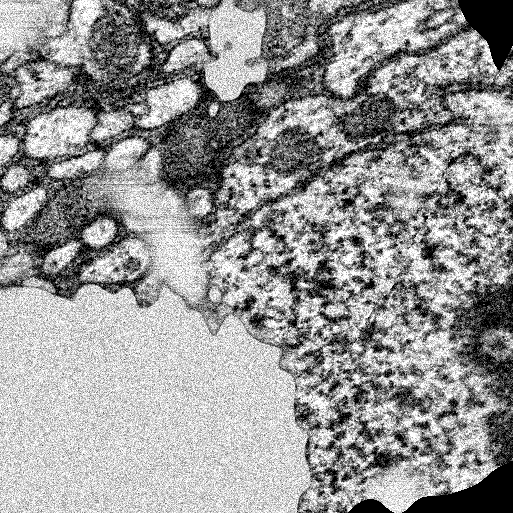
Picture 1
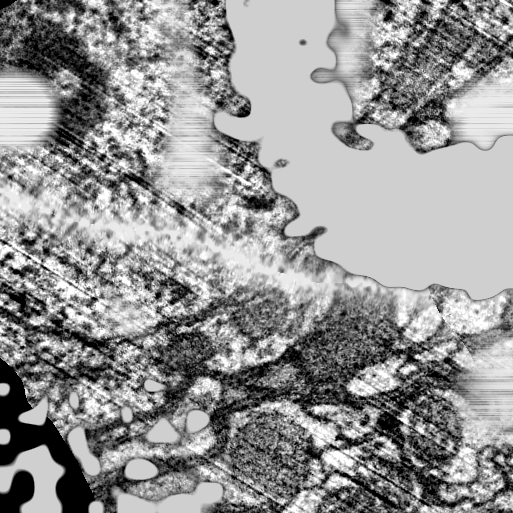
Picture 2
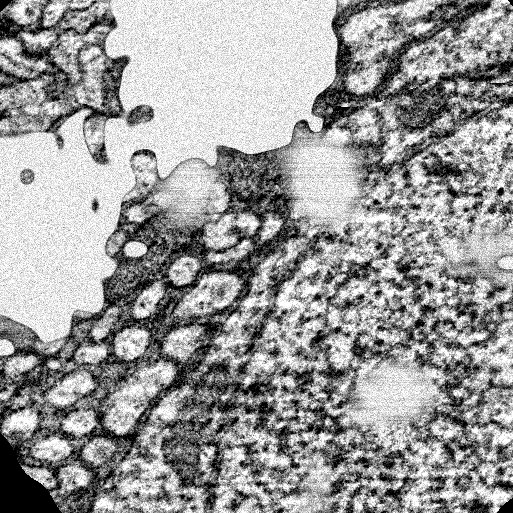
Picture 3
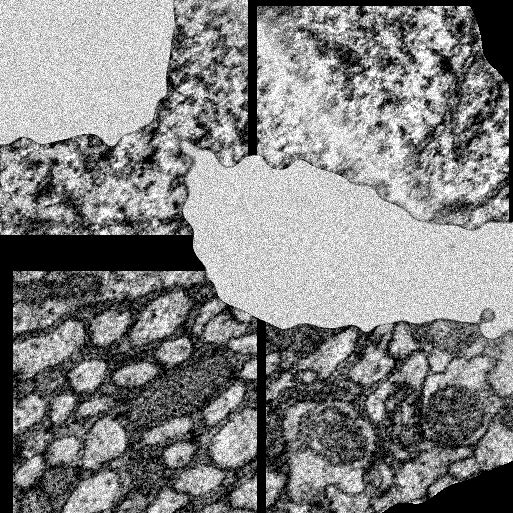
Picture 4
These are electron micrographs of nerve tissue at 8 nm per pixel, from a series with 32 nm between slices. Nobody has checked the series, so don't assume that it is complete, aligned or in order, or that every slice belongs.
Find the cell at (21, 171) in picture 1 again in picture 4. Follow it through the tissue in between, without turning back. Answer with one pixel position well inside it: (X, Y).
(178, 454)

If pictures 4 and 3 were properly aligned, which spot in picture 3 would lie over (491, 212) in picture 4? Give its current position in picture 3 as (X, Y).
(403, 32)

